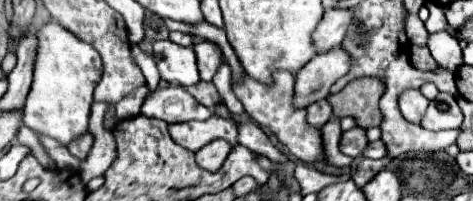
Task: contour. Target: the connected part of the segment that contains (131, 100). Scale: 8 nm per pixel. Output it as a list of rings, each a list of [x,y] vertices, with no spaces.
[[[146,84],[134,89],[128,96],[115,104],[116,115],[119,120],[135,117],[140,114],[140,107],[148,93]]]

